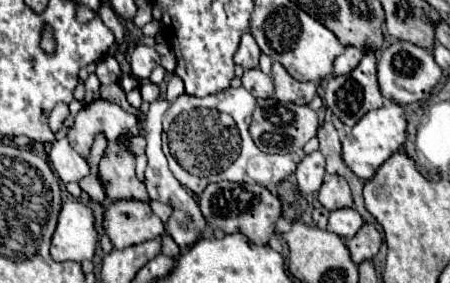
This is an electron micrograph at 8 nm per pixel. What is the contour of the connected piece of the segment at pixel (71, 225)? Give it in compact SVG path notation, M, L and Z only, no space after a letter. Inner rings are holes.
M63 199L59 223L51 241L53 261L85 261L93 259L97 245L97 231L93 227L93 213L79 201Z

